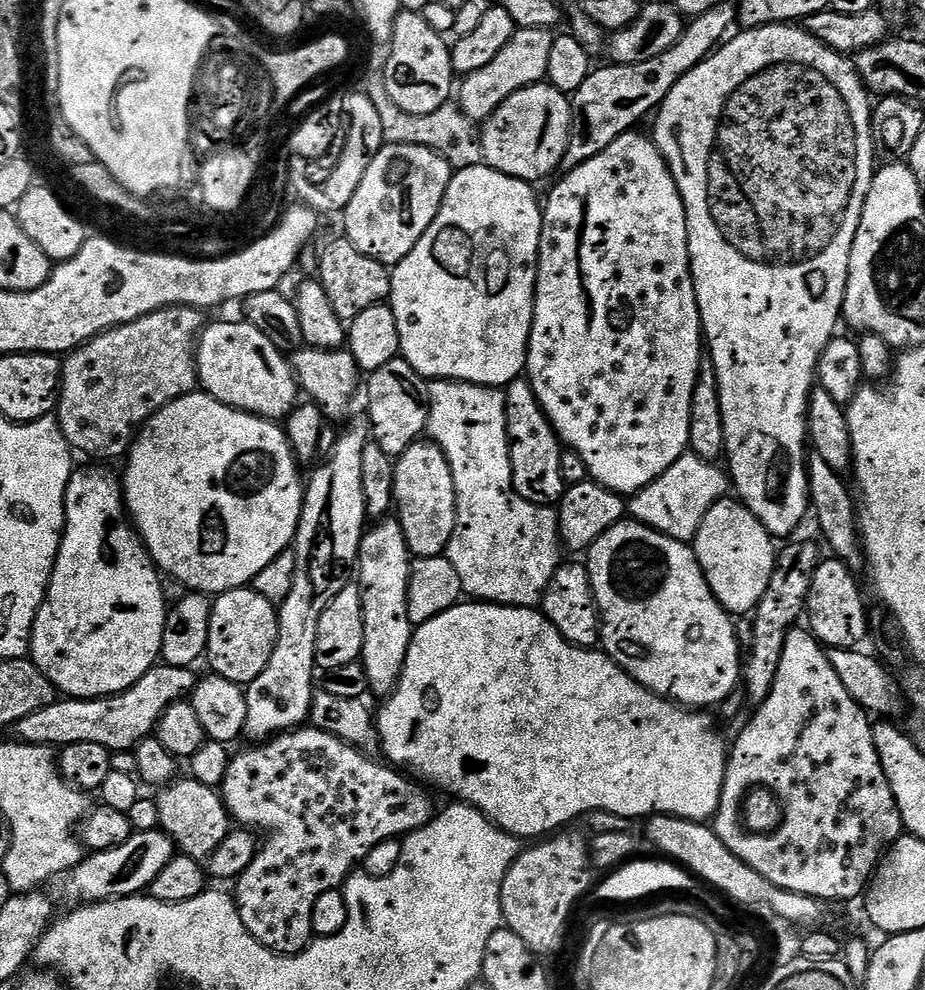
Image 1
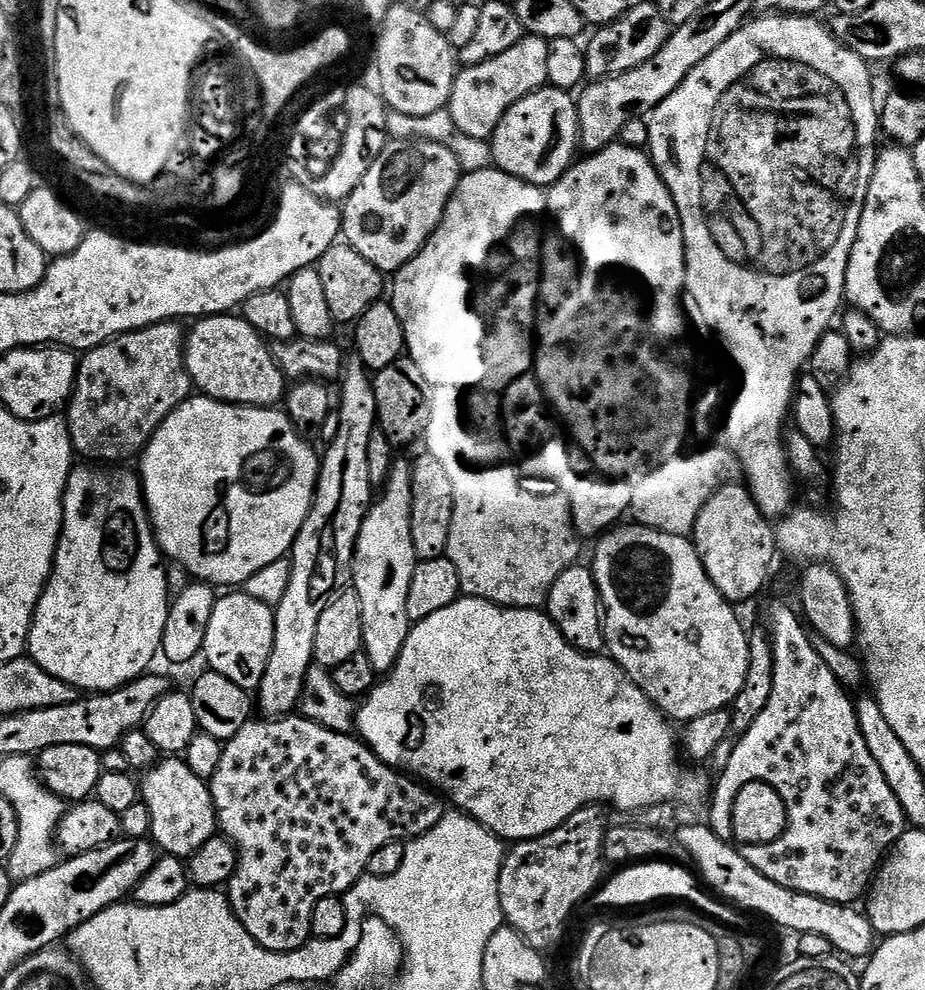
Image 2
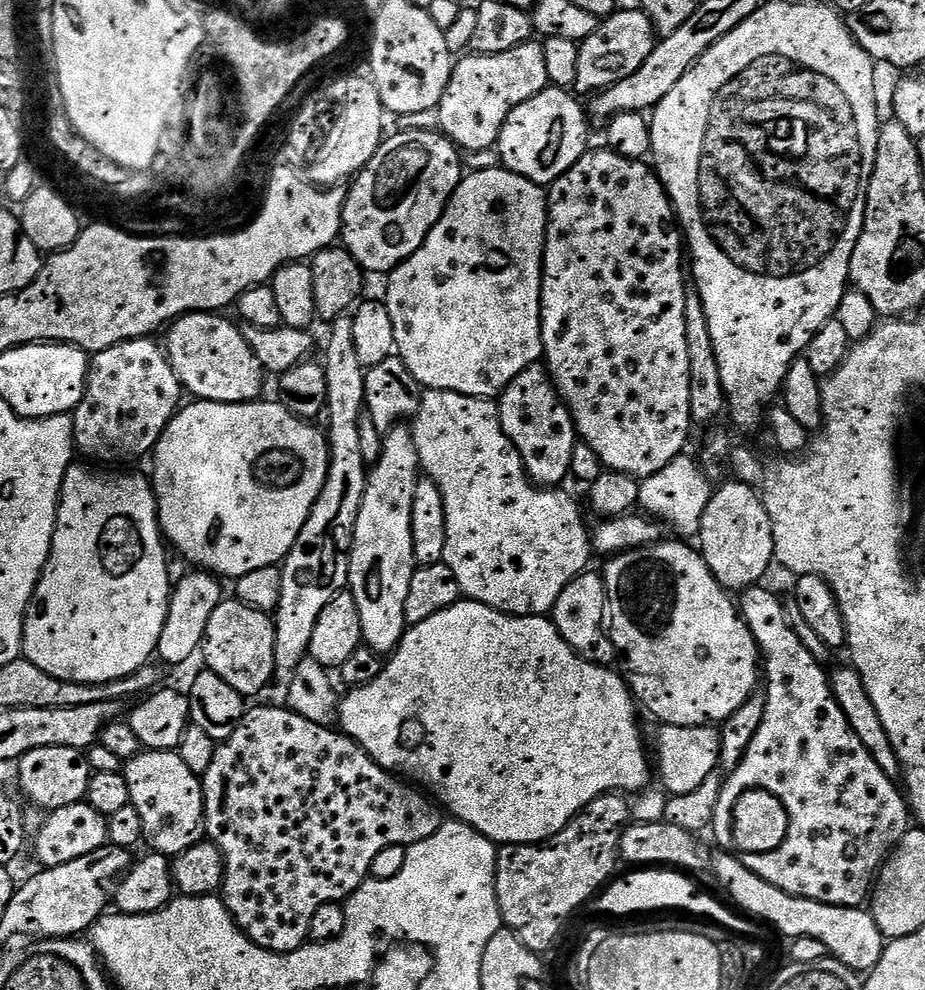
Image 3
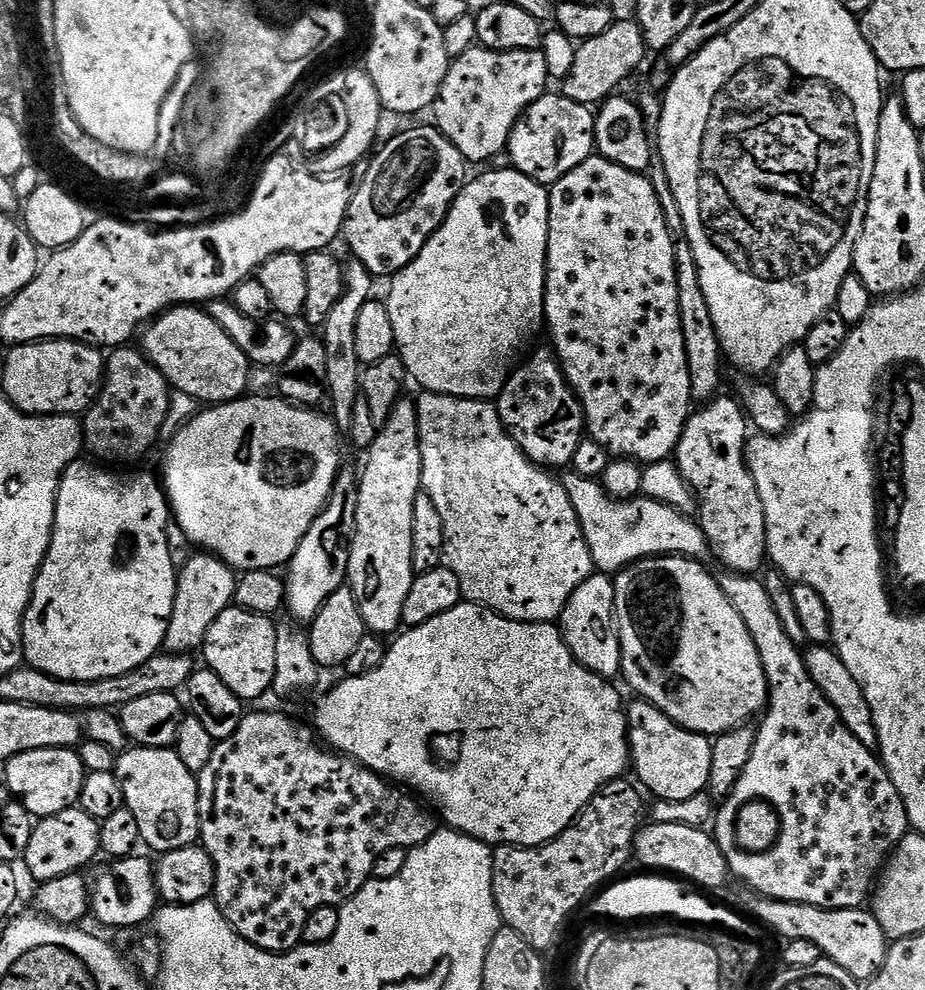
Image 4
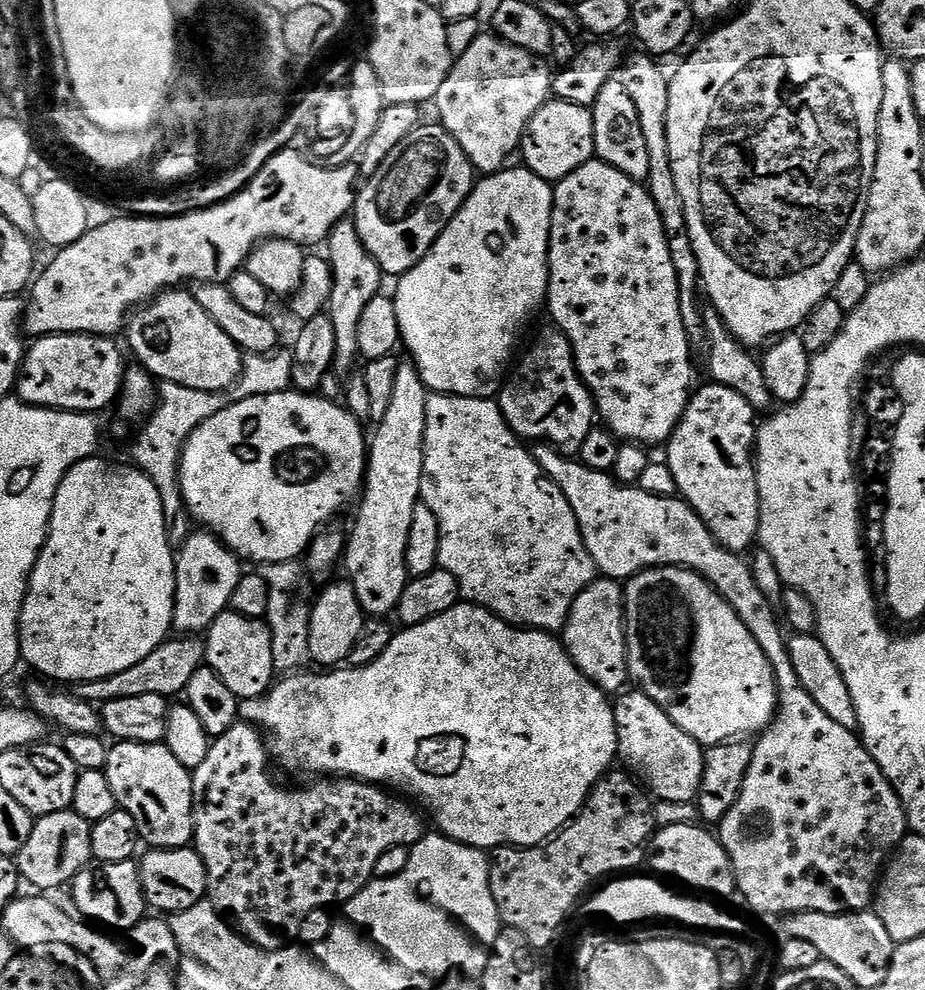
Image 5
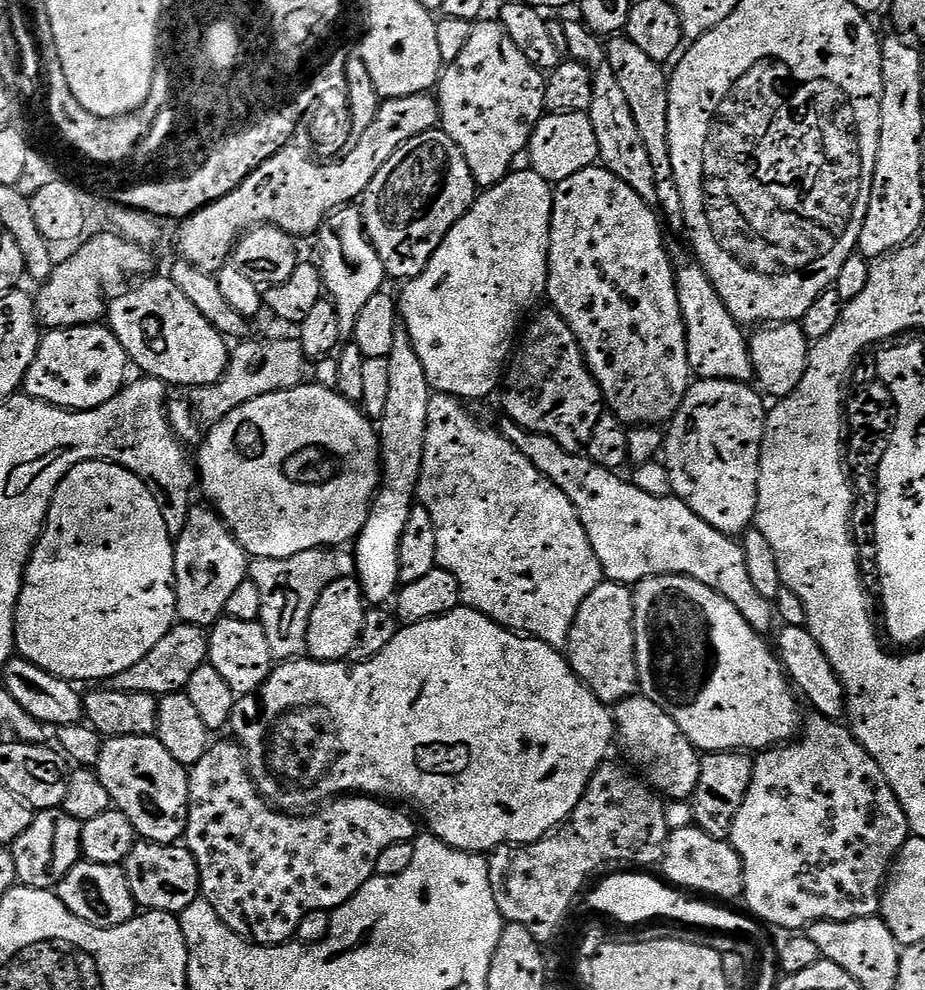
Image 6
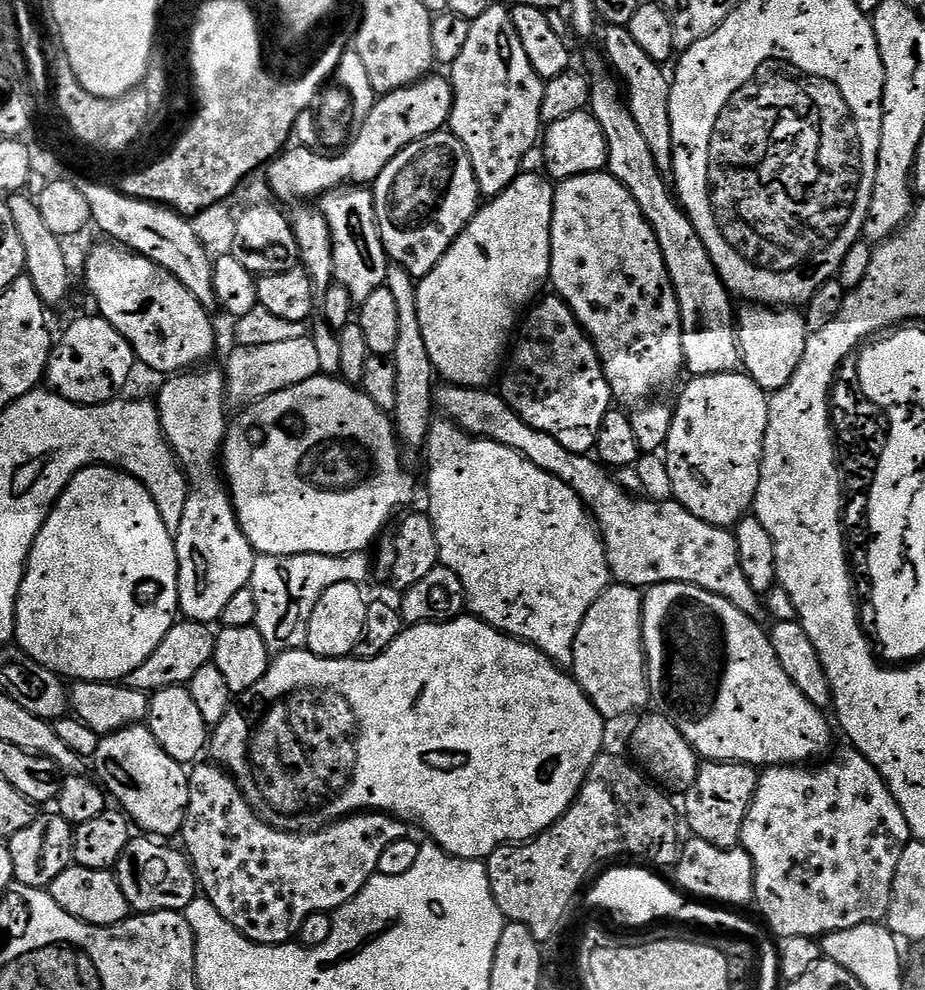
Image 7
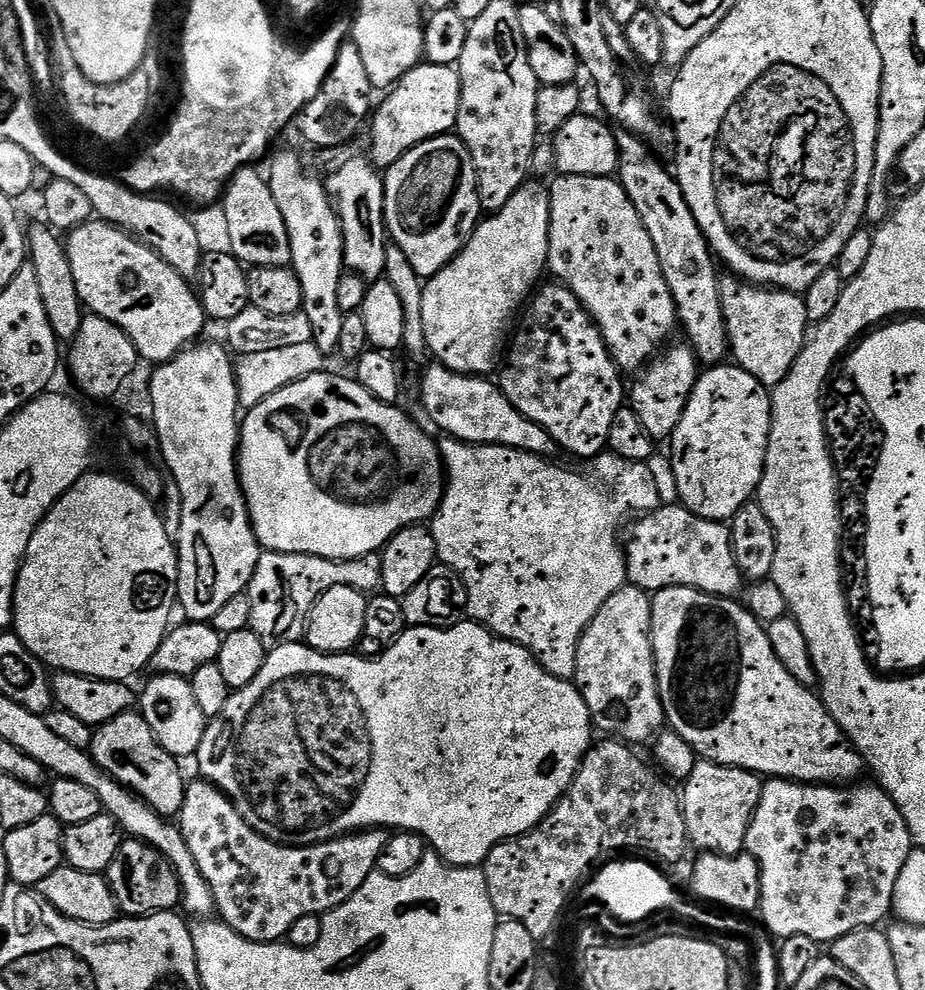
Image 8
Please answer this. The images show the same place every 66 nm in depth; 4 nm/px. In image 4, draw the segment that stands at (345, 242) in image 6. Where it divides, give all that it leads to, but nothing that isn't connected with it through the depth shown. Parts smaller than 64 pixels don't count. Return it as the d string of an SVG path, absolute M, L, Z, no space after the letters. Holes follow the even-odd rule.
M359 262L349 263L346 268L344 293L339 302L330 310L327 320L322 325L322 339L328 350L328 392L331 415L341 426L351 425L352 411L356 401L362 396L362 365L358 358L358 342L354 338L354 326L358 326L358 314L368 300L373 299L372 283L374 277L368 267Z

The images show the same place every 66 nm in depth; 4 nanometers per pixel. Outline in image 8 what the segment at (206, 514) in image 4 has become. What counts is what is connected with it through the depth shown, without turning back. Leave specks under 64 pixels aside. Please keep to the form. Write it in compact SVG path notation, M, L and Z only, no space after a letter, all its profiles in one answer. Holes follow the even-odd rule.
M325 370L302 378L298 382L294 382L290 386L286 386L282 390L278 390L278 394L270 394L270 398L266 398L262 402L258 402L258 406L247 409L243 413L242 423L240 425L240 447L238 449L238 471L240 473L240 485L244 491L244 497L248 503L248 513L252 515L252 529L256 532L256 538L260 541L261 549L270 552L297 552L298 554L306 554L307 556L321 556L327 560L357 560L371 552L379 553L385 544L390 542L390 538L394 538L394 534L398 534L398 530L410 527L411 524L424 524L431 521L432 517L436 515L436 511L440 509L440 499L444 496L444 486L446 477L442 471L442 461L440 459L440 450L437 441L431 440L406 413L400 409L396 404L387 404L378 398L374 398L374 394L370 394L370 390L366 390L358 383L355 378L348 380L344 376L331 376L331 371Z

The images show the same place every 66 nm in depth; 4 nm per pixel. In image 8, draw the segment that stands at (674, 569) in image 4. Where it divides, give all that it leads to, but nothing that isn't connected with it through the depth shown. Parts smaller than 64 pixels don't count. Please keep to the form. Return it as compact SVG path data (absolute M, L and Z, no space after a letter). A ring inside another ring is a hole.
M664 588L652 596L652 649L656 659L656 677L658 690L664 707L664 719L671 731L680 735L691 746L697 757L715 764L725 764L731 768L745 768L755 772L761 778L779 778L781 780L799 780L801 784L830 784L847 786L859 781L866 772L864 759L859 752L848 743L838 722L824 707L823 699L813 689L802 686L782 662L778 662L778 654L774 654L774 646L770 646L768 630L760 621L754 619L743 603L726 596L711 596L699 592L697 588Z

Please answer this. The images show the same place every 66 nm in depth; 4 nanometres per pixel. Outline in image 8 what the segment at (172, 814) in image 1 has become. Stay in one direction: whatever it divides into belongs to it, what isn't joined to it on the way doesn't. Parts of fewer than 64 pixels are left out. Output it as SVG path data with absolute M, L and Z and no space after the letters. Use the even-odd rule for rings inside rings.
M139 711L123 712L110 722L99 725L95 729L92 737L92 747L90 755L95 760L98 767L108 775L115 778L124 788L130 792L135 792L141 800L145 800L159 816L172 818L179 813L184 805L184 789L186 779L180 773L177 757L171 756L166 749L154 738L150 726L145 722L143 715Z

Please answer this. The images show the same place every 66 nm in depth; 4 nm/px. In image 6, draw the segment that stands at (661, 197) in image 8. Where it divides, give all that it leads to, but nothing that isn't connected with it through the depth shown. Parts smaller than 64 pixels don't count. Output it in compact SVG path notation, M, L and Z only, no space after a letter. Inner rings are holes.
M607 63L595 69L592 107L587 113L592 120L594 134L598 138L599 163L609 172L613 172L619 180L626 182L626 186L633 188L643 200L655 201L654 166L650 166L650 154L646 152L646 142L638 132L638 122L630 112L630 102L626 102L626 94L622 94L622 86L618 86L618 78ZM673 247L670 255L676 273L676 292L680 295L684 328L688 331L688 361L693 373L702 380L733 380L748 384L754 376L749 337L730 310L726 310L726 302L718 298L718 290L714 290L714 282L710 282L699 260L685 252Z

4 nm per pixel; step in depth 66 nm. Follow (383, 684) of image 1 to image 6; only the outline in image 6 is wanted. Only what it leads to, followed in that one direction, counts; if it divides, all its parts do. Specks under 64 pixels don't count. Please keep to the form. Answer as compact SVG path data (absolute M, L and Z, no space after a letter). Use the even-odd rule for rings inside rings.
M397 331L394 338L394 350L386 357L390 366L390 395L386 398L386 410L378 421L380 437L380 458L382 461L382 483L368 516L366 526L354 541L356 553L355 579L360 581L360 589L364 591L364 599L369 605L384 606L397 595L400 582L400 543L402 542L406 524L410 522L410 514L414 501L418 496L420 483L420 467L426 446L426 418L430 418L430 402L434 395L430 382L426 378L426 366L422 366L422 358L412 345L407 331Z

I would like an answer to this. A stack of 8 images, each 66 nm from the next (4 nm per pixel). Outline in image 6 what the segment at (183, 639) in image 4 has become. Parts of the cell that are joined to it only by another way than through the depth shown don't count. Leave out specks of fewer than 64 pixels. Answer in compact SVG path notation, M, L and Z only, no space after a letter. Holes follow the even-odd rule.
M194 506L190 510L190 518L186 518L186 530L175 537L176 549L176 610L179 619L186 624L211 626L225 615L224 607L230 602L230 594L242 586L244 580L250 576L250 557L237 542L228 525L224 523L220 513L211 507Z

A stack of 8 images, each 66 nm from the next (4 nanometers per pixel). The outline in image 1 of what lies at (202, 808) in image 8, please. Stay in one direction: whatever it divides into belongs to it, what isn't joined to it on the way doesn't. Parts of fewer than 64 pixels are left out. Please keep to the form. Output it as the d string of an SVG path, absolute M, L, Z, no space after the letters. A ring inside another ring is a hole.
M311 726L293 728L291 732L282 732L278 736L273 736L270 740L256 742L248 747L252 748L238 753L237 756L235 753L228 761L228 769L226 770L226 776L222 785L224 805L228 808L229 817L237 825L249 830L255 830L257 833L265 832L268 835L268 841L265 844L263 841L259 845L256 856L250 862L250 866L246 866L246 870L240 875L239 880L235 881L234 888L236 888L236 892L234 891L234 899L236 901L236 909L242 918L242 926L246 926L246 930L250 930L250 934L259 944L266 946L271 952L280 953L282 956L297 956L314 939L312 919L314 918L314 902L317 898L330 890L340 888L344 881L353 872L357 871L358 866L363 865L366 854L370 854L370 850L374 850L374 846L378 846L387 840L403 838L409 832L426 826L430 823L433 816L436 815L438 808L437 805L432 805L431 798L423 792L425 789L419 783L413 782L407 775L397 771L395 767L389 766L387 763L384 763L385 765L379 764L378 761L371 760L368 754L365 754L361 749L354 748L346 741Z

